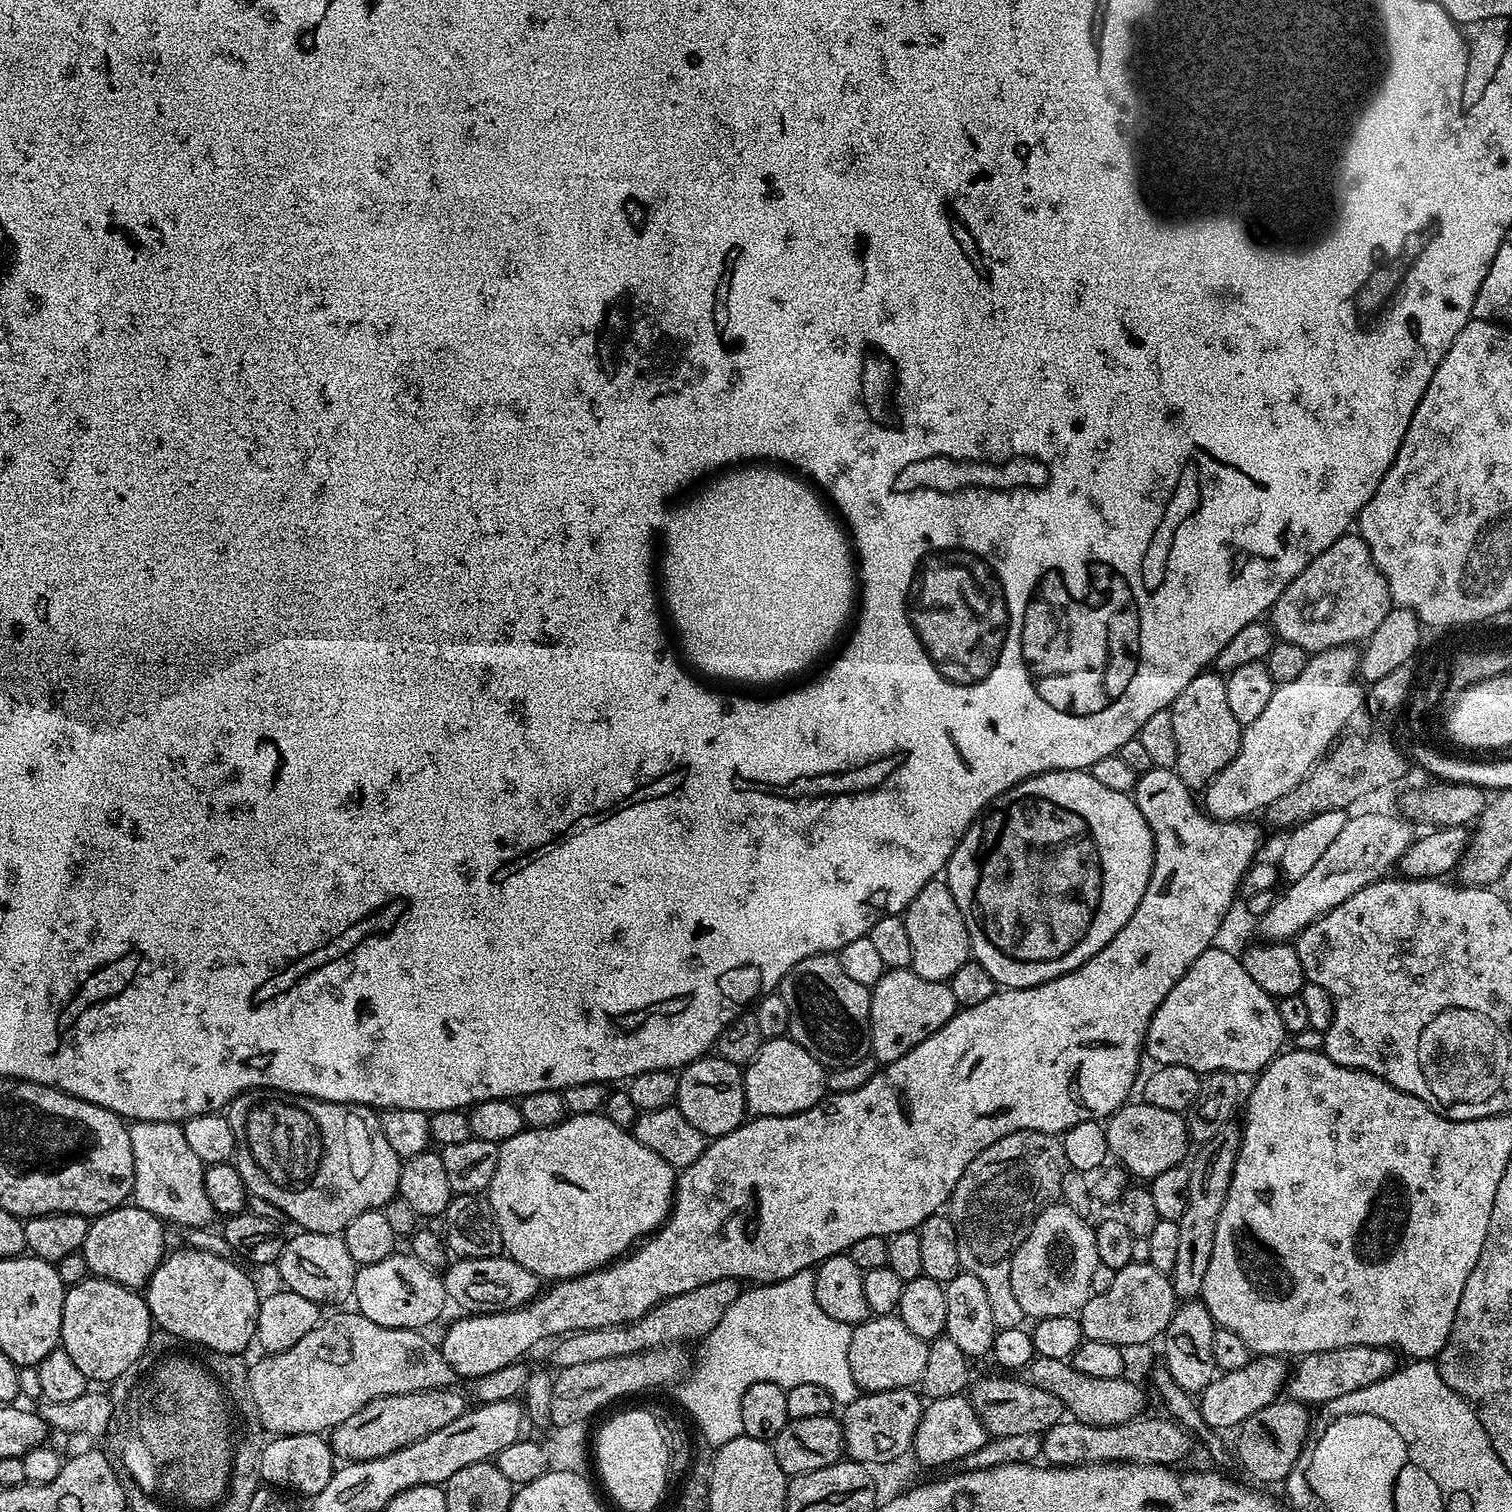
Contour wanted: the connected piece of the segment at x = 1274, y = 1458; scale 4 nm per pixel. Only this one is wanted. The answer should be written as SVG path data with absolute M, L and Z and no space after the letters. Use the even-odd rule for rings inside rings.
M1277 1399L1262 1410L1250 1414L1240 1425L1236 1436L1236 1456L1240 1464L1260 1484L1276 1484L1287 1481L1296 1459L1306 1447L1308 1432L1309 1405L1299 1404L1297 1400Z

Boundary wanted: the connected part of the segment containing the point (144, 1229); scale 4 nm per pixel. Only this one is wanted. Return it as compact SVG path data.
M121 1206L95 1217L86 1230L82 1249L89 1273L133 1290L143 1289L166 1255L164 1228L165 1221L135 1206Z

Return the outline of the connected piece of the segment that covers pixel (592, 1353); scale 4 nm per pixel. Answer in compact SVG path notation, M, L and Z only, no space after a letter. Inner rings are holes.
M719 1280L718 1282L706 1282L706 1286L694 1286L694 1290L686 1290L686 1294L678 1294L671 1296L669 1300L661 1300L660 1303L655 1304L645 1316L637 1320L630 1320L627 1324L608 1324L604 1328L586 1328L582 1332L569 1332L563 1338L555 1341L556 1349L552 1352L553 1369L559 1370L562 1368L569 1368L570 1366L583 1366L586 1362L602 1362L602 1358L618 1358L619 1356L633 1356L639 1352L649 1352L655 1348L663 1348L665 1346L676 1346L681 1342L688 1342L684 1340L696 1340L695 1342L703 1341L705 1336L710 1334L710 1330L714 1330L714 1326L718 1326L718 1322L722 1322L722 1314L726 1314L726 1310L730 1310L730 1306L734 1306L734 1302L740 1296L742 1291L742 1284L739 1280Z

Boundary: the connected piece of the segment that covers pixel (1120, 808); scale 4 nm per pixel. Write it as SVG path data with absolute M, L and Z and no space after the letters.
M1091 771L1044 772L1041 776L1031 776L1030 779L1016 784L1010 790L1006 790L998 798L994 798L991 804L973 820L971 826L966 830L964 837L958 842L954 854L949 858L948 867L946 869L946 883L950 894L954 894L954 902L958 902L958 910L962 910L962 918L966 922L966 930L968 931L970 946L972 947L972 956L983 966L986 970L986 974L990 974L990 978L994 978L997 985L1003 986L1004 988L1033 988L1043 981L1053 980L1062 974L1066 974L1070 970L1074 970L1078 966L1082 966L1094 954L1098 954L1098 950L1105 948L1110 942L1110 938L1114 938L1114 934L1118 934L1118 930L1122 930L1122 926L1126 926L1126 922L1130 922L1130 914L1134 914L1134 910L1138 910L1138 902L1142 902L1142 894L1146 894L1146 886L1150 882L1153 847L1152 831L1146 822L1146 818L1142 818L1142 810L1138 810L1135 799L1133 799L1129 793L1109 790L1108 787L1101 786L1098 781L1092 777Z

